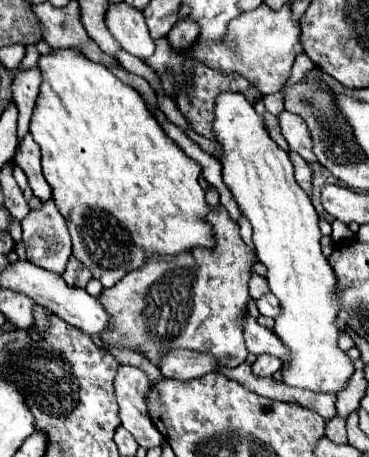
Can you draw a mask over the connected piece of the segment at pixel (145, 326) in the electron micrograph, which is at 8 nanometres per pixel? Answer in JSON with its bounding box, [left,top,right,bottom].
[98,206,256,368]

